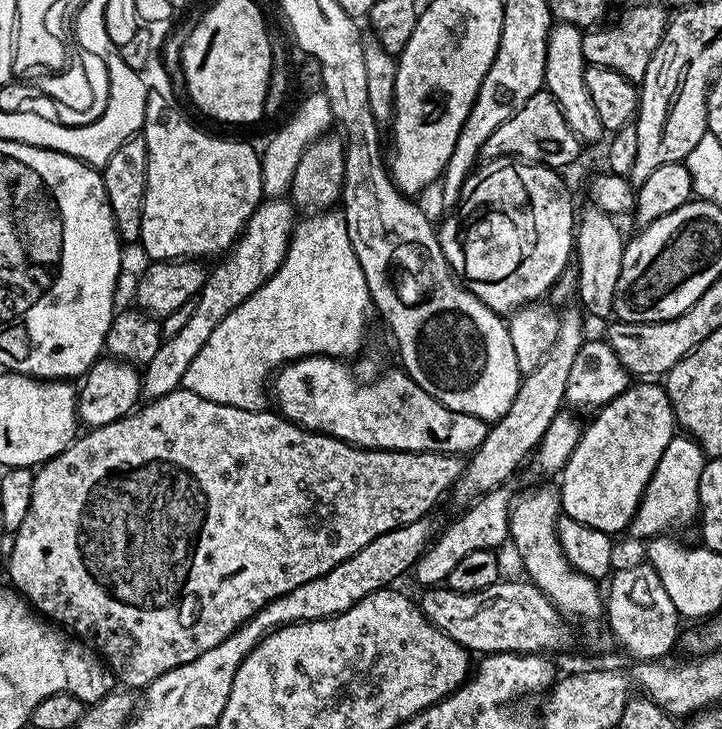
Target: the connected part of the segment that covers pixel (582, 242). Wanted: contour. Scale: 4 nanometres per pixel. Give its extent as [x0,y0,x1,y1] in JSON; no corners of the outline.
[574,206,626,317]

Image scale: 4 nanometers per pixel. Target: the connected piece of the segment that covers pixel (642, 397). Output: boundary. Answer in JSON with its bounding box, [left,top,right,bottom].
[558,382,674,534]

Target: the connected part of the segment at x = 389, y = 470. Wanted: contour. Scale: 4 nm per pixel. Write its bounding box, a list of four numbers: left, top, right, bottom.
[8,386,466,690]

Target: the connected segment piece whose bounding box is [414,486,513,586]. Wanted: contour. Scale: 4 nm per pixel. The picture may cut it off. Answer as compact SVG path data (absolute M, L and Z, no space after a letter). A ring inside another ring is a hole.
M507 487L493 488L479 498L471 501L466 510L448 529L441 531L433 543L424 549L416 561L414 577L421 586L440 586L447 581L450 570L466 558L466 554L474 554L474 550L496 550L499 544L509 539L508 527L512 521L513 501L508 500Z

